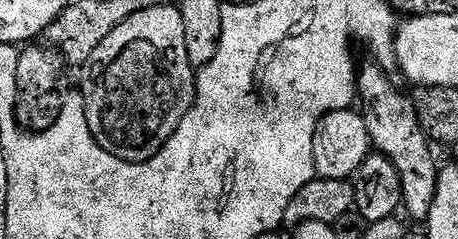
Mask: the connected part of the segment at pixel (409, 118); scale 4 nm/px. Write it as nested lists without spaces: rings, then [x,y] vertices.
[[[369,62],[357,69],[356,100],[360,113],[368,128],[371,145],[381,155],[396,166],[400,174],[402,187],[402,208],[412,219],[425,222],[432,210],[432,200],[436,198],[436,178],[440,167],[439,161],[434,161],[435,149],[426,132],[420,126],[418,116],[414,113],[414,103],[386,77],[387,69],[377,62]]]

